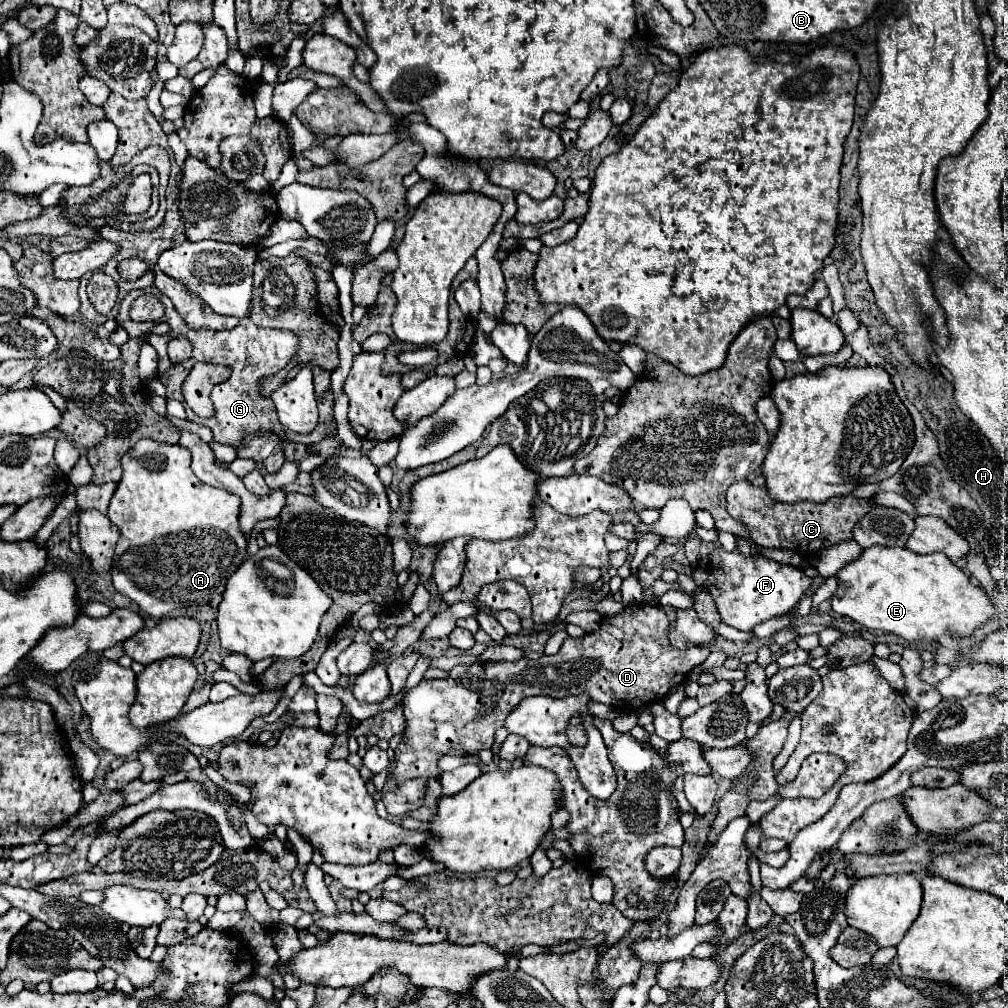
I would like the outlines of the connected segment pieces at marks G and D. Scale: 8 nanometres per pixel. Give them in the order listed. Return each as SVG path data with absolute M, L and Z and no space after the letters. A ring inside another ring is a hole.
M163 294L163 305L165 306L165 314L163 315L163 323L171 326L171 332L167 336L157 336L155 340L151 340L151 344L155 346L157 354L159 354L159 380L165 384L167 388L167 398L175 398L179 400L181 404L185 404L183 400L183 394L181 394L181 386L183 386L183 380L187 378L187 374L191 372L193 364L197 362L211 362L211 364L223 364L223 366L229 366L231 368L231 378L219 386L213 388L211 392L211 400L213 400L213 406L215 406L215 416L211 418L199 418L187 404L185 404L185 410L187 410L187 418L195 424L203 424L203 426L209 426L213 430L213 438L215 442L219 444L227 444L227 446L233 446L233 448L239 448L243 444L243 438L247 434L281 434L285 436L289 442L295 442L295 444L305 444L305 446L311 446L311 444L317 444L321 442L329 430L335 430L337 428L337 422L327 422L327 424L319 424L313 434L291 434L291 430L283 428L283 424L279 422L277 414L275 414L275 404L271 402L269 396L263 396L259 392L259 384L251 384L251 378L255 382L261 382L263 378L279 372L281 368L285 368L285 364L291 360L291 356L295 356L295 348L297 348L297 338L295 334L291 332L285 332L285 330L271 330L271 328L261 328L261 326L251 326L251 320L249 318L243 318L239 322L237 328L233 330L195 330L195 328L189 328L183 318L179 316L171 302L171 300ZM177 336L185 336L189 338L189 342L193 344L193 356L191 360L185 360L181 364L171 364L169 362L169 356L167 356L167 342L171 338L177 338Z
M635 604L627 606L621 614L603 618L601 628L597 632L585 634L585 638L567 638L557 654L543 654L539 658L521 658L515 662L475 662L475 664L461 664L449 672L445 680L421 680L415 688L411 688L403 698L403 716L405 716L405 730L401 736L399 746L395 748L395 772L389 774L383 788L383 804L391 816L407 816L411 810L419 808L425 798L425 786L429 778L441 776L437 762L441 756L473 756L485 748L491 748L495 742L495 730L505 724L515 706L527 696L553 696L565 698L567 694L579 696L583 690L591 696L591 700L607 704L611 708L621 708L635 712L647 702L661 702L665 694L685 684L687 674L705 662L709 650L705 646L689 646L685 650L673 648L669 638L669 620L665 618L665 610L661 606L651 604Z

